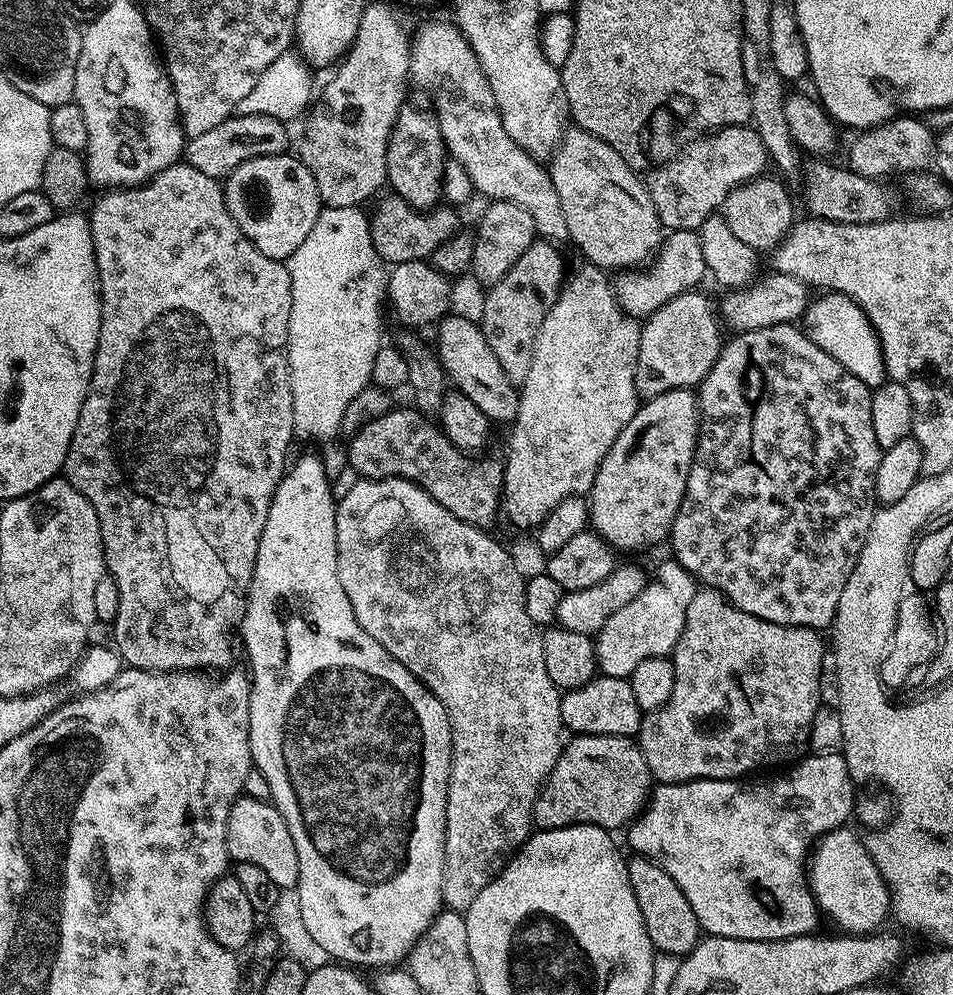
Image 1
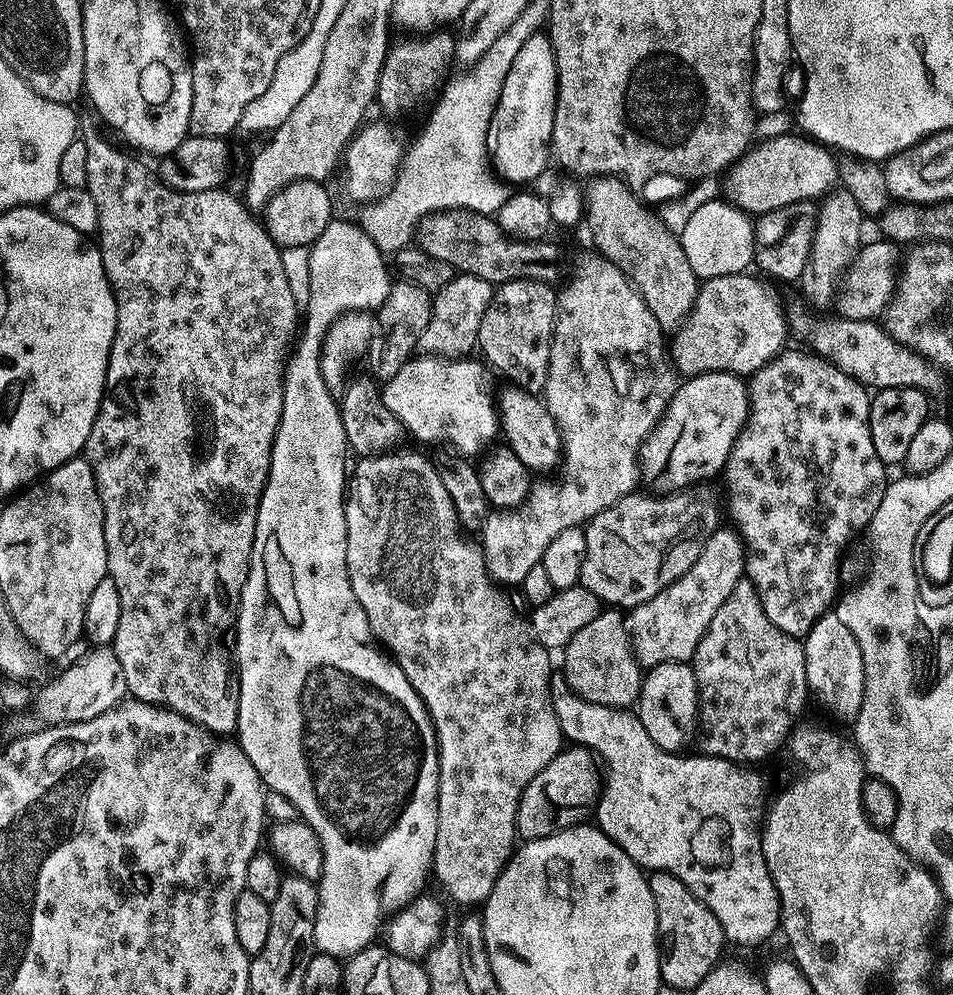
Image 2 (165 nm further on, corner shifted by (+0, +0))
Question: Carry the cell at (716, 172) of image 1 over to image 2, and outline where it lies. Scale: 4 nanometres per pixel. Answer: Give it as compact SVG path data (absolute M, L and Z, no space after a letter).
M789 134L761 139L727 169L724 192L745 214L763 214L782 206L813 201L833 189L838 182L838 162L823 143L807 135Z

